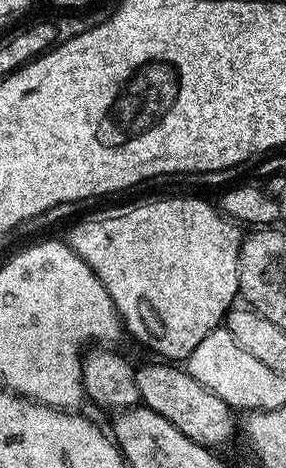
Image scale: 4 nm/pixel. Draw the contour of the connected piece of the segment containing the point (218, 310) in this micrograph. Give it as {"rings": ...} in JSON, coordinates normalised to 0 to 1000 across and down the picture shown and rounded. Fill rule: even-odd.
{"rings":[[[692,421],[510,429],[458,447],[399,447],[360,464],[273,472],[248,485],[238,504],[238,519],[252,536],[266,536],[273,558],[311,581],[332,583],[350,605],[364,605],[437,709],[458,712],[538,759],[608,776],[664,763],[671,750],[699,741],[699,724],[780,692],[836,632],[832,547],[853,498],[787,455],[752,440],[748,447]]]}

